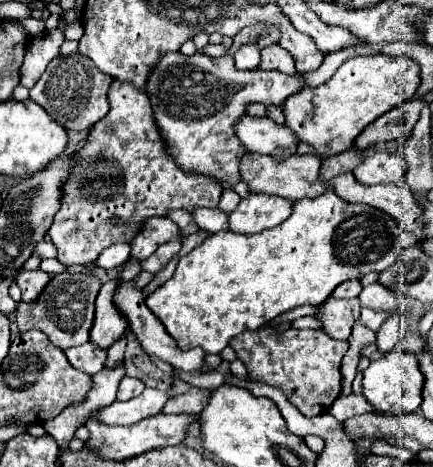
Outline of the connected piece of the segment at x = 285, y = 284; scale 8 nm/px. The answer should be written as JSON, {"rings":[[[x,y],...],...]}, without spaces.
{"rings":[[[332,188],[314,200],[298,200],[292,216],[280,226],[262,230],[258,234],[236,234],[220,230],[208,236],[190,254],[182,256],[174,276],[146,298],[146,306],[164,324],[166,332],[178,342],[180,350],[194,346],[204,348],[206,354],[220,354],[228,342],[248,330],[258,330],[272,318],[296,306],[322,304],[338,284],[346,280],[360,280],[368,272],[382,272],[392,266],[404,248],[416,246],[414,234],[404,234],[388,214],[372,206],[344,202]]]}

